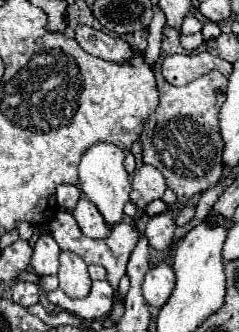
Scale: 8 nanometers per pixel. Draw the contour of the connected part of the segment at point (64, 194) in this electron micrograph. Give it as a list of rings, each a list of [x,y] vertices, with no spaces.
[[[59,184],[57,186],[57,204],[69,208],[69,212],[75,210],[77,202],[81,198],[81,190],[73,184]]]

